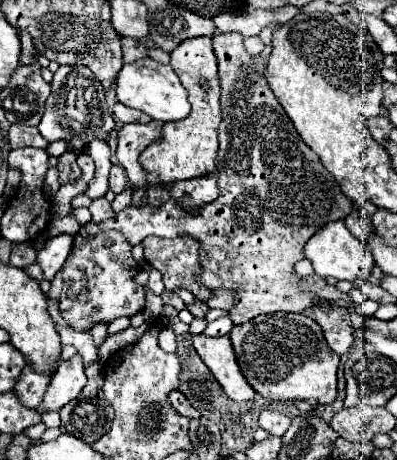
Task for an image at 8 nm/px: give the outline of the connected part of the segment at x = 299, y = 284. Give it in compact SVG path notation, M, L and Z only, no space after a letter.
M213 35L213 51L219 65L219 79L221 79L221 113L223 121L219 125L219 151L217 151L217 181L219 181L219 197L205 205L201 213L191 215L179 205L175 205L173 199L169 199L159 209L149 209L149 205L143 207L127 207L115 217L103 221L103 225L83 225L81 231L75 235L79 243L85 241L85 235L117 229L121 231L131 245L141 243L147 235L163 235L163 237L179 237L189 235L199 241L199 263L201 273L195 277L195 281L201 279L237 279L237 291L235 291L235 305L229 311L229 319L235 325L247 323L257 315L263 313L303 313L309 307L317 305L319 301L341 301L351 303L348 294L342 293L327 285L327 281L319 275L301 277L295 273L293 265L303 259L303 245L305 241L319 231L325 223L345 219L347 213L353 209L353 201L349 197L343 197L341 189L335 185L335 179L323 169L319 157L303 145L301 137L295 133L295 127L291 125L291 119L287 113L283 113L283 107L271 93L267 79L263 75L267 67L265 57L253 57L245 51L243 35Z

